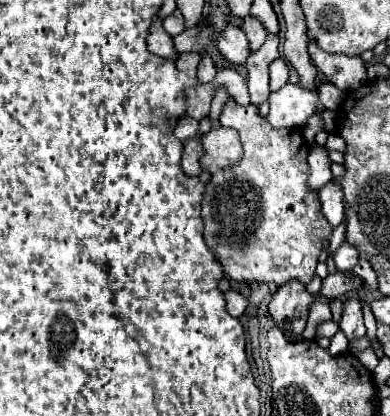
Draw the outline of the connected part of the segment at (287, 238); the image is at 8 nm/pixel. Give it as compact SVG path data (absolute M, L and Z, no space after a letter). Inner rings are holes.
M227 101L221 111L221 125L231 127L239 133L243 145L243 157L227 169L221 169L211 175L205 183L201 219L205 225L205 243L215 253L217 261L223 265L223 273L231 281L257 281L257 283L275 283L283 285L291 279L309 283L315 275L315 265L319 253L331 237L331 225L321 213L321 203L313 193L307 191L305 181L309 175L307 155L309 145L301 137L299 129L273 129L265 117L257 113L255 105L241 107L235 101Z

